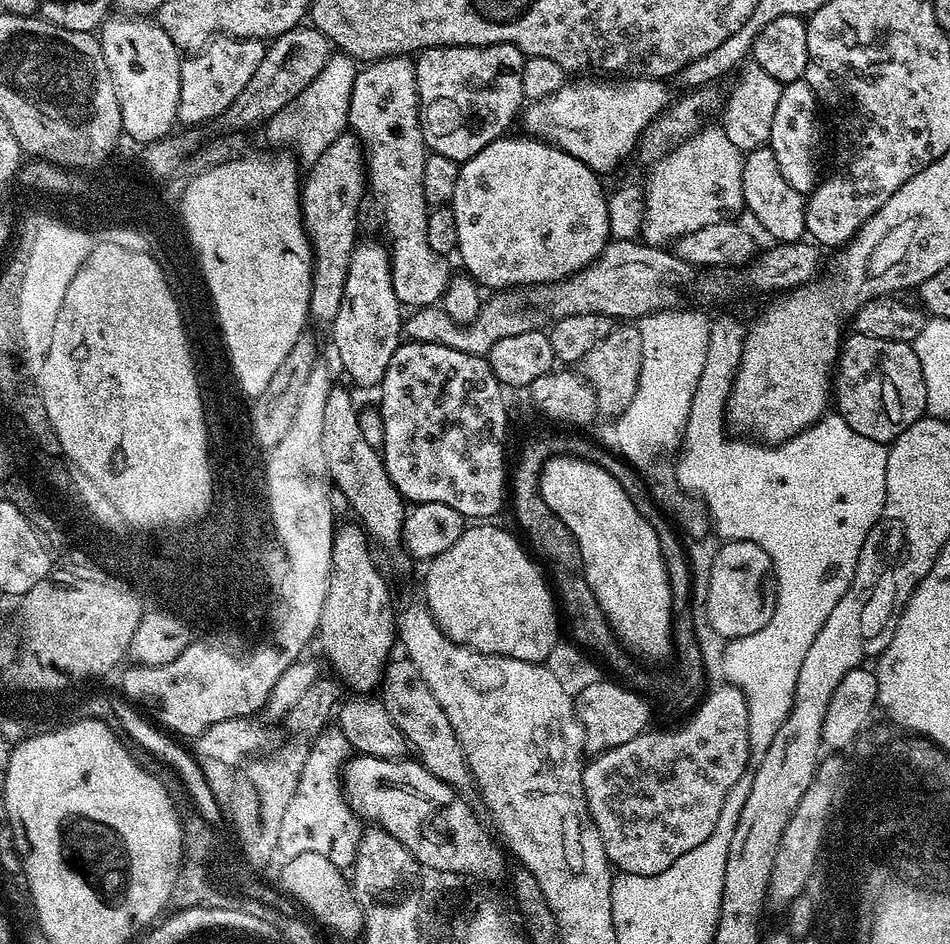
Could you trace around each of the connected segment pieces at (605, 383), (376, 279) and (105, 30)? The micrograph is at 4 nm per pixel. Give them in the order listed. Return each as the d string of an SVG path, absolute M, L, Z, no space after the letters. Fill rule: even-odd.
M632 322L617 323L584 355L582 361L582 375L592 387L596 399L597 413L605 414L609 418L615 417L624 411L634 398L638 390L638 374L642 370L642 334L639 327Z
M359 241L352 249L347 268L342 306L330 325L340 362L358 385L374 388L387 377L390 358L402 343L404 316L400 311L402 305L394 294L387 247L381 243Z
M109 15L98 29L98 39L122 110L123 135L147 146L168 136L177 123L182 52L155 19L139 15Z

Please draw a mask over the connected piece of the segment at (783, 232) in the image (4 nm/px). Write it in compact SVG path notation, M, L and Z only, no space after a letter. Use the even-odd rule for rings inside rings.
M761 146L744 156L742 194L744 208L752 211L753 218L773 236L773 241L794 244L805 235L805 197L794 190L786 178L782 178L782 170L778 170L778 158L774 158L771 147Z

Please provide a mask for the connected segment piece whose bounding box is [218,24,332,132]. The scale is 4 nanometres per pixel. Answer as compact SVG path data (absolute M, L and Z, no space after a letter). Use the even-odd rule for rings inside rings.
M299 25L289 31L284 31L280 36L275 37L265 49L262 62L254 70L254 75L246 84L241 94L234 98L234 102L227 107L226 111L220 116L218 121L219 127L230 132L238 132L248 128L260 120L275 117L272 116L280 111L286 104L291 105L300 92L317 76L322 70L329 57L332 55L332 44L319 30L307 25Z

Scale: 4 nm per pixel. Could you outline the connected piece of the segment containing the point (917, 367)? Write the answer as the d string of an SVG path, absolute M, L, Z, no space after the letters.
M857 331L843 337L830 396L834 401L835 411L848 423L850 430L858 430L862 438L870 438L885 446L891 445L902 434L902 430L906 430L925 415L928 406L922 362L918 362L915 347L907 340L887 340Z

